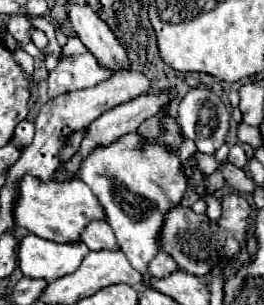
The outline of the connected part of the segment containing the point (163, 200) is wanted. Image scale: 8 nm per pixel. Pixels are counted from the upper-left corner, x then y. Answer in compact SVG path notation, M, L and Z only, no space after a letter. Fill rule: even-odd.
M129 133L107 147L97 147L81 163L75 177L85 181L99 197L107 223L113 227L121 251L127 255L129 263L143 273L143 283L147 285L151 279L147 265L159 253L157 239L165 213L183 199L187 183L177 155L159 145L141 149L141 141L143 139L137 133Z

